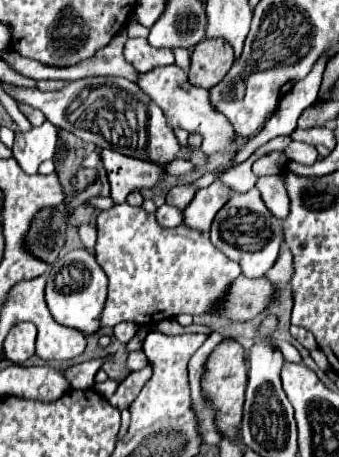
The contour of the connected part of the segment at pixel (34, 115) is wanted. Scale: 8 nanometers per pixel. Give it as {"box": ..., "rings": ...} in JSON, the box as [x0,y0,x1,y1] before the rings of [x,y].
{"box":[17,104,45,126],"rings":[[[17,104],[19,106],[19,110],[27,116],[27,120],[33,124],[33,126],[41,126],[43,122],[45,122],[45,116],[43,116],[43,112],[39,112],[39,110],[35,110],[35,108],[31,108],[31,106],[27,106],[27,104]]]}

